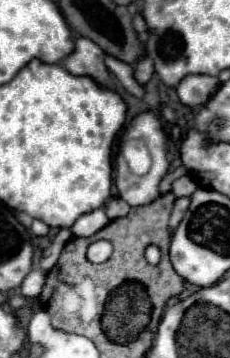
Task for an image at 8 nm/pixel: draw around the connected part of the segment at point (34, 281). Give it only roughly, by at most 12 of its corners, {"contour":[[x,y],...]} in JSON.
{"contour":[[31,272],[17,290],[19,296],[39,296],[47,272]]}

